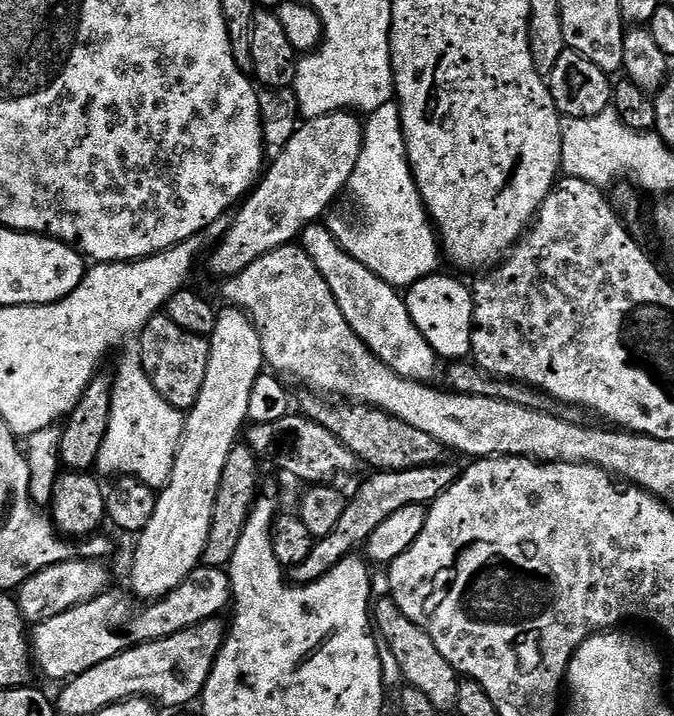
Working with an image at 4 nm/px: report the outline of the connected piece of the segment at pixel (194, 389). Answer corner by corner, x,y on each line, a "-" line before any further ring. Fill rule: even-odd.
158,314
146,322
146,326
138,337
138,351
140,361
158,394
170,402
170,406
181,410
193,408
198,402
198,394
202,394
202,382
206,382
206,366
210,362
210,343
205,337
190,330
184,330
182,326
176,326
165,314

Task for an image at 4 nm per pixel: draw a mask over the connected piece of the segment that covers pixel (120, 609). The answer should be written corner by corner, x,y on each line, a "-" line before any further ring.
198,567
177,588
170,590
170,594
151,603
141,602
128,590
109,590
82,606
66,610
66,614
58,614
58,618
35,625
30,632
32,658
39,675
41,672
48,680
67,682
127,648
148,640
170,638
178,630
220,616
223,608
231,604
232,577
222,568

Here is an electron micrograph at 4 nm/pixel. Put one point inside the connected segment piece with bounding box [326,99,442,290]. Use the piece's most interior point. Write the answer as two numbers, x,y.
394,236

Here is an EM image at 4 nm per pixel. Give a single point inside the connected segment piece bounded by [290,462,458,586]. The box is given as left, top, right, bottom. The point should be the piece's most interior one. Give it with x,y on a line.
384,492

